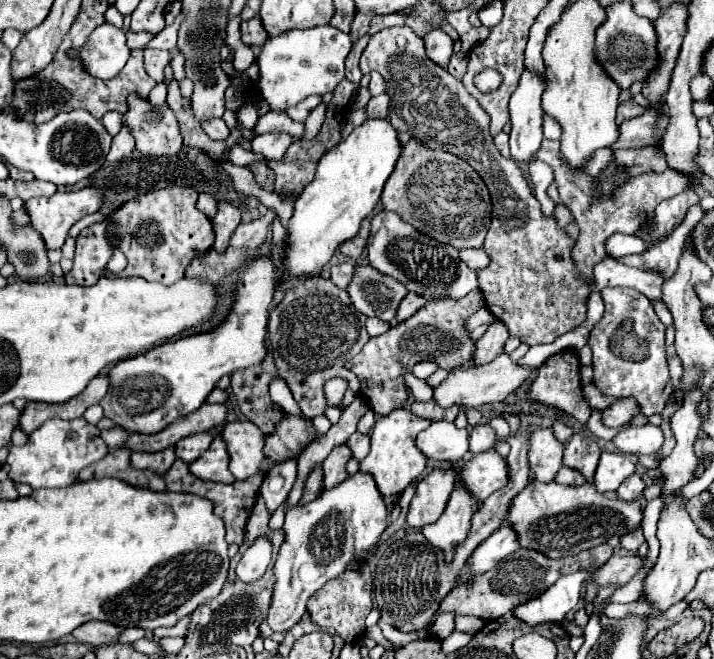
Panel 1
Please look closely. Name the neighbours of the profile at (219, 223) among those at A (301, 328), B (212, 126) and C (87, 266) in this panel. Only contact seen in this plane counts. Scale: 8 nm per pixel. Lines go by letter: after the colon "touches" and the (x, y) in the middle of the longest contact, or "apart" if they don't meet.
A: apart
B: apart
C: touches (213, 232)

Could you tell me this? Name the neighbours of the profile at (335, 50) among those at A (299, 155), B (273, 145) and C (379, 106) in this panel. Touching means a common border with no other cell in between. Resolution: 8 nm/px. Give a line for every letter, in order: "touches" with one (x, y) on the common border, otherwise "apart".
A: touches (338, 83)
B: apart
C: apart

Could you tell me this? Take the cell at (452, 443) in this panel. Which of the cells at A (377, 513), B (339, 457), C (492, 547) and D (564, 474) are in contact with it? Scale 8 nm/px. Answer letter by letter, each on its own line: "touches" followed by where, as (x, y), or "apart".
A: apart
B: apart
C: apart
D: apart

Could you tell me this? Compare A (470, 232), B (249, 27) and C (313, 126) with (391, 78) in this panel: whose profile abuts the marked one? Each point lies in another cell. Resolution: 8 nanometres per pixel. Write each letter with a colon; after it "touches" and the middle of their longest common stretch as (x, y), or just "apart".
A: touches (473, 172)
B: apart
C: apart

